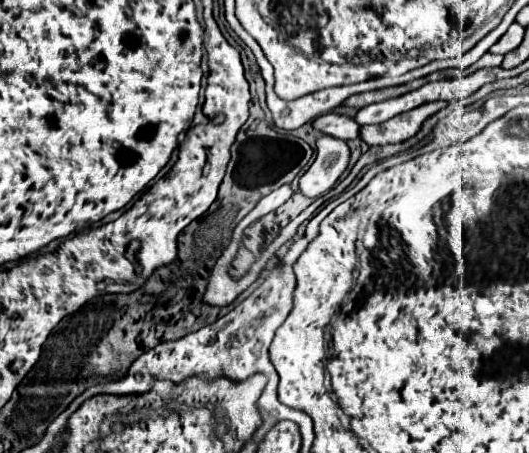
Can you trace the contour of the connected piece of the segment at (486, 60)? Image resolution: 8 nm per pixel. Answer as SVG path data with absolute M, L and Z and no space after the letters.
M487 52L479 62L477 62L477 66L473 66L473 70L479 70L479 68L491 68L491 66L499 66L503 62L503 56L495 56L495 54L491 54L491 52Z

